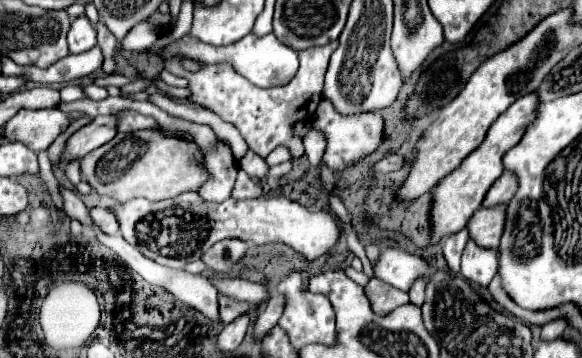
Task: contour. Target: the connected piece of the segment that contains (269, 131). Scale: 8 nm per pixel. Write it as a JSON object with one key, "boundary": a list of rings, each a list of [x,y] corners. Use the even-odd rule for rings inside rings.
{"boundary":[[[338,42],[326,44],[324,48],[308,48],[300,52],[300,68],[296,76],[280,88],[258,88],[252,82],[248,82],[244,76],[240,76],[234,68],[228,68],[228,64],[204,64],[198,72],[186,72],[180,66],[180,56],[176,60],[164,62],[164,68],[176,76],[182,76],[190,82],[190,100],[208,106],[212,112],[216,112],[222,120],[234,124],[246,144],[260,156],[266,158],[276,146],[288,146],[292,156],[298,158],[304,154],[302,140],[292,134],[292,124],[296,120],[306,120],[312,116],[312,112],[318,108],[322,100],[322,84],[324,74],[328,68],[330,54],[338,48]]]}

